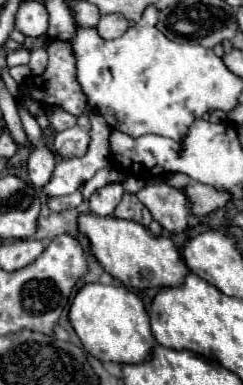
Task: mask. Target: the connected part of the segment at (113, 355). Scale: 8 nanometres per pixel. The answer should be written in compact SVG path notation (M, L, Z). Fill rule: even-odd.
M100 282L84 284L72 300L68 320L86 352L102 362L118 364L144 362L146 358L150 358L152 346L156 344L150 332L148 314L142 300L124 286L108 286Z

